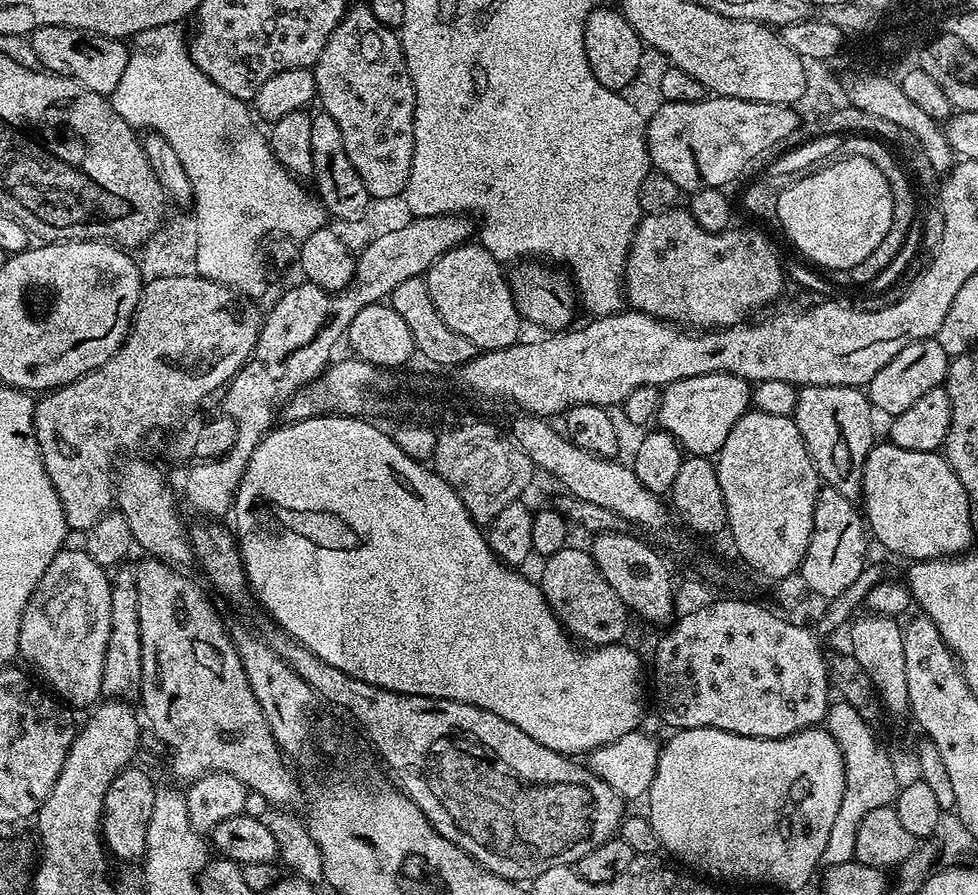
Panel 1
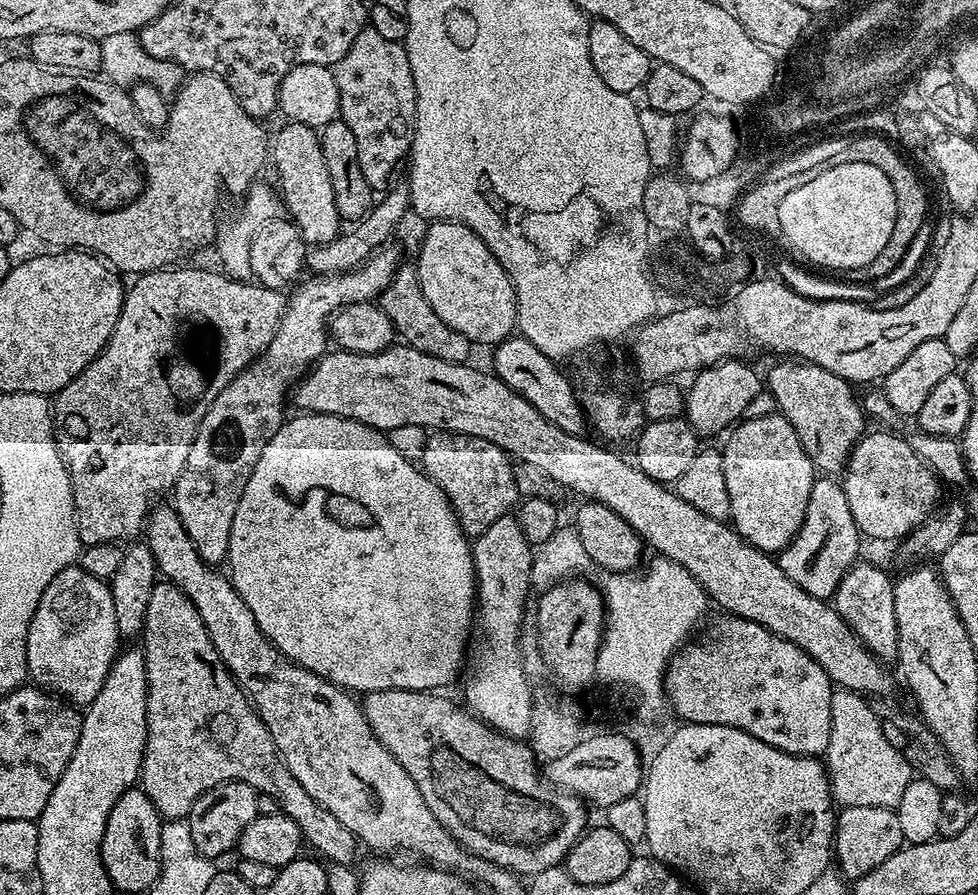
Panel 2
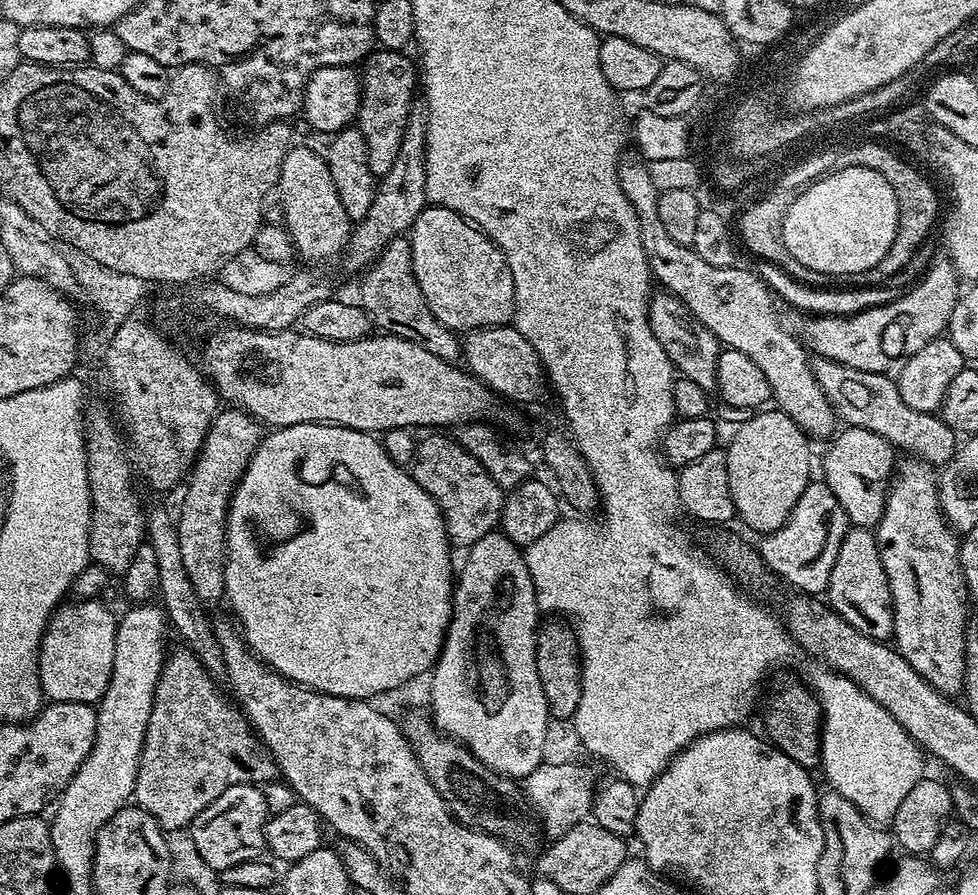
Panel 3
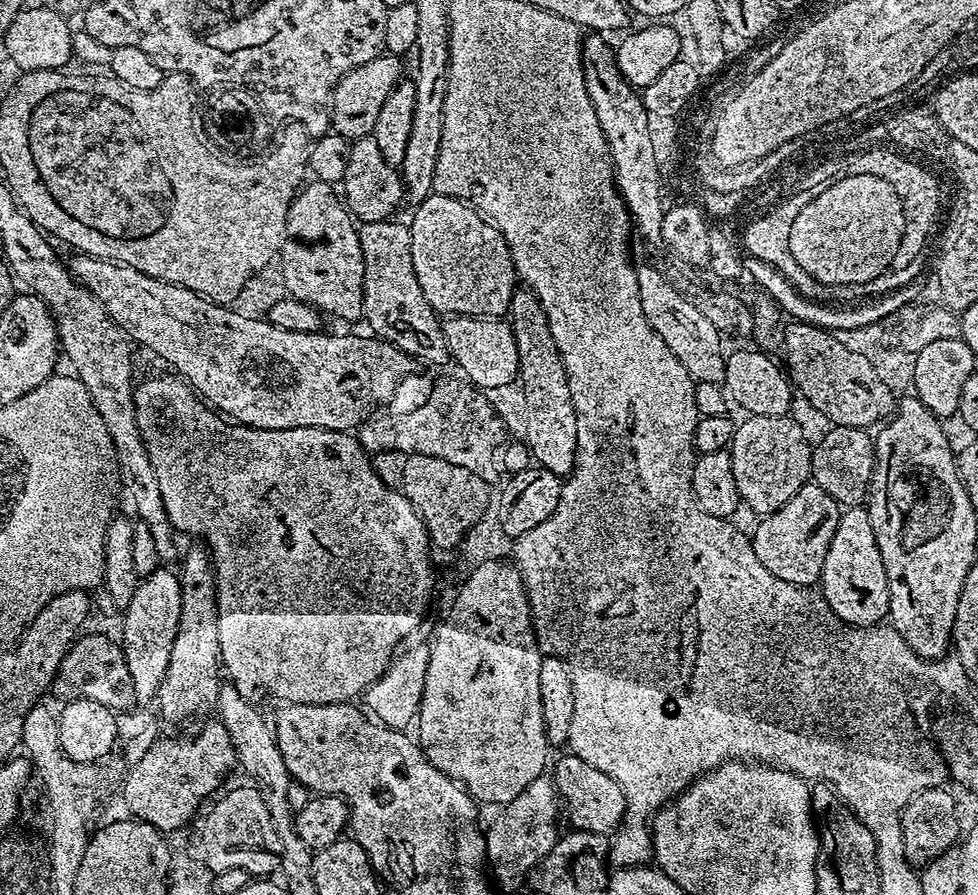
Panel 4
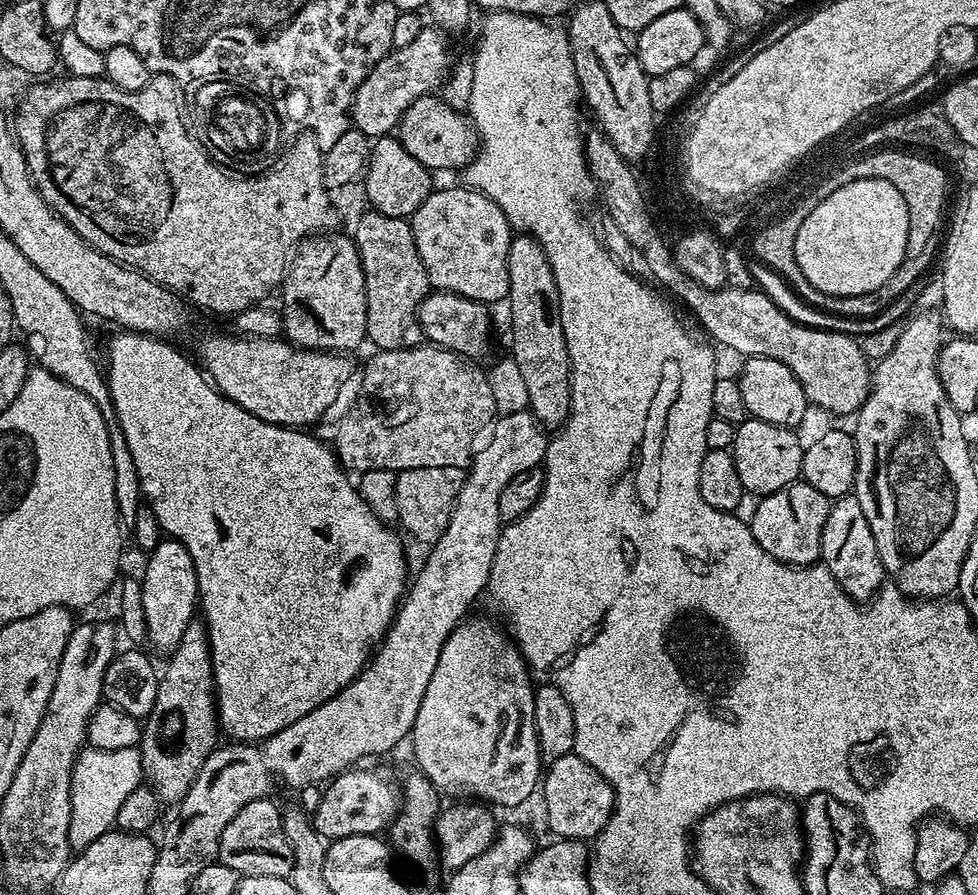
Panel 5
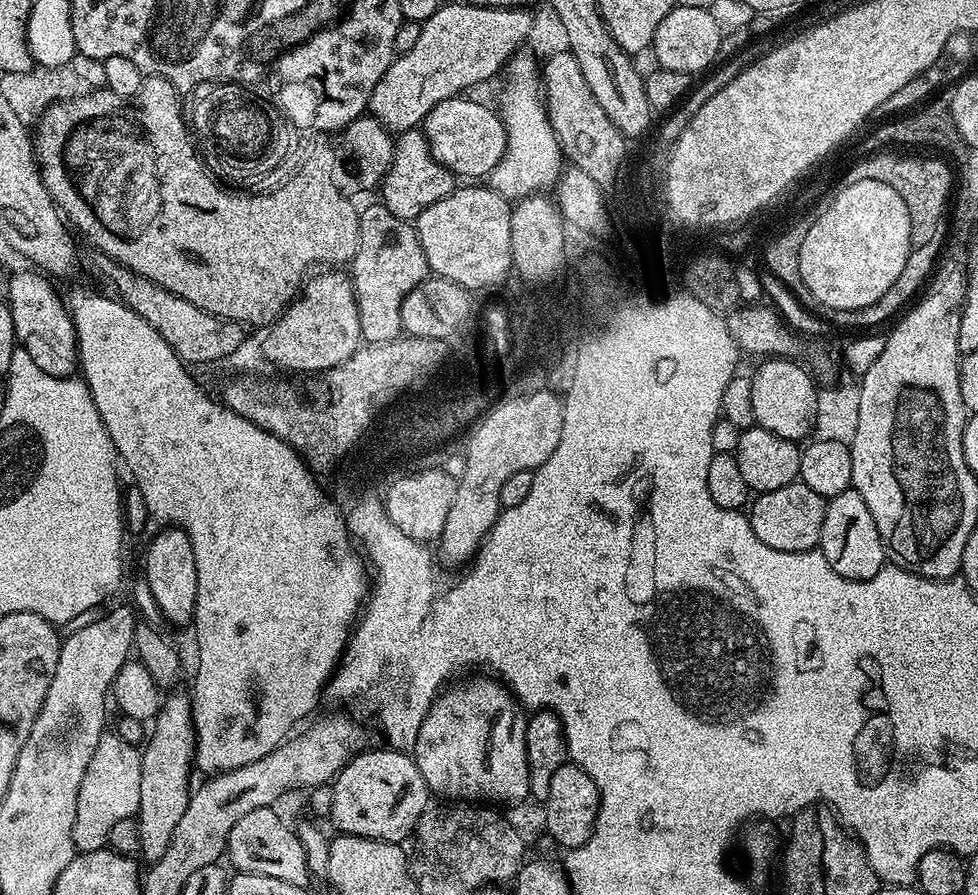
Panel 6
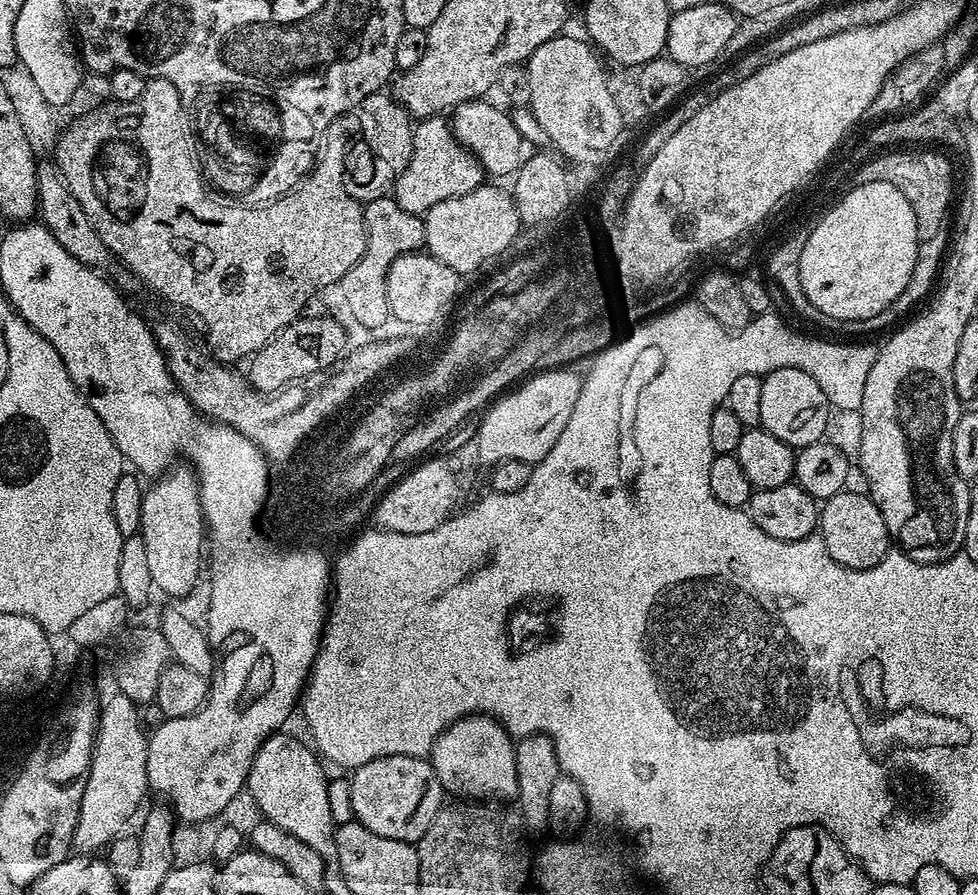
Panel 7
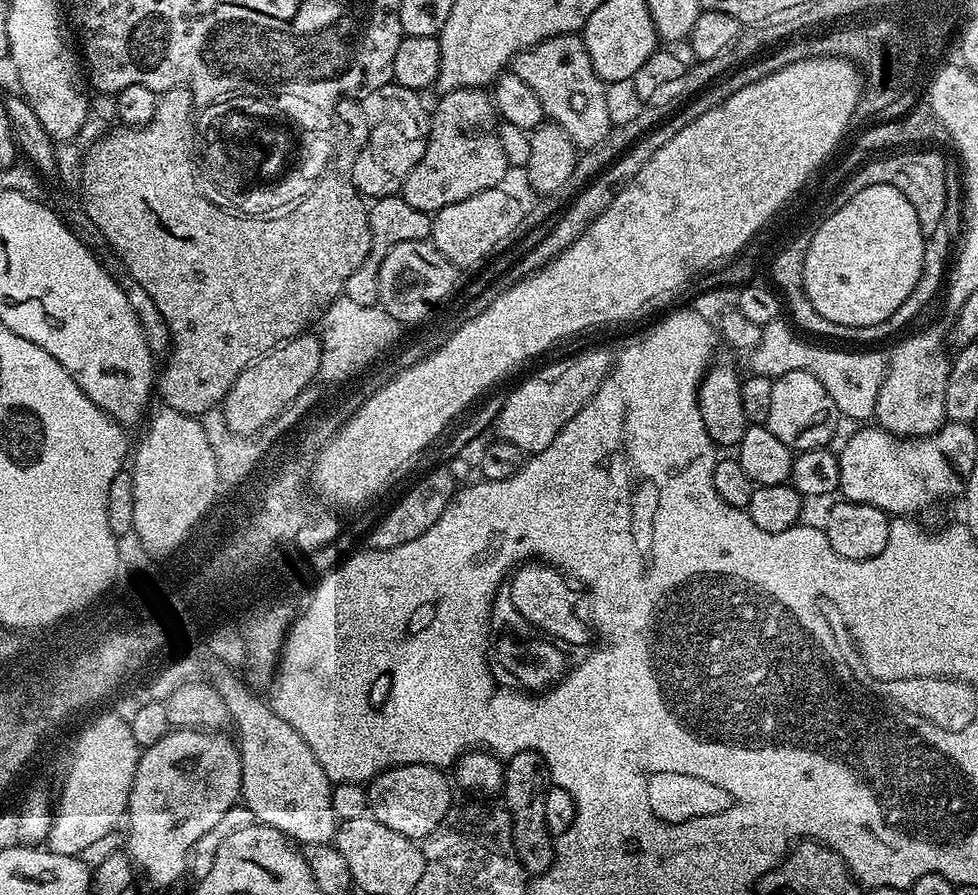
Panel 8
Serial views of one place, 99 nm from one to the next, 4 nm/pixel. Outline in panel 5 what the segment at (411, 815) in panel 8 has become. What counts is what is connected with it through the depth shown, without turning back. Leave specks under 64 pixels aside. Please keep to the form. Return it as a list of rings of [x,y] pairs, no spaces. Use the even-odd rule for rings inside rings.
[[[356,766],[327,781],[320,793],[318,810],[311,813],[312,825],[331,842],[347,836],[371,836],[380,834],[396,819],[402,803],[401,793],[392,785],[392,780],[384,772],[375,772],[372,768]]]

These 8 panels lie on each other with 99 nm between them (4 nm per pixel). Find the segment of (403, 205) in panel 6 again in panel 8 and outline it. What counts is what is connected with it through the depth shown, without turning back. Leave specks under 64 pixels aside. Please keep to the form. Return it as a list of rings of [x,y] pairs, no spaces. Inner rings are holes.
[[[459,88],[453,92],[445,92],[439,98],[441,100],[437,102],[436,108],[434,104],[431,109],[432,129],[428,135],[426,154],[422,154],[418,166],[410,170],[402,189],[404,200],[410,202],[414,210],[429,214],[434,214],[439,208],[445,208],[454,202],[462,202],[482,190],[498,188],[510,167],[508,155],[500,141],[497,107],[493,97],[484,88]]]

